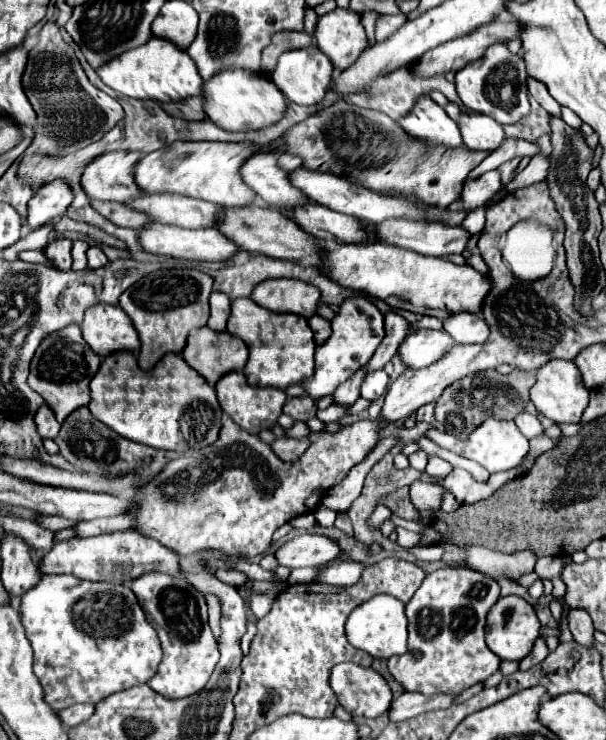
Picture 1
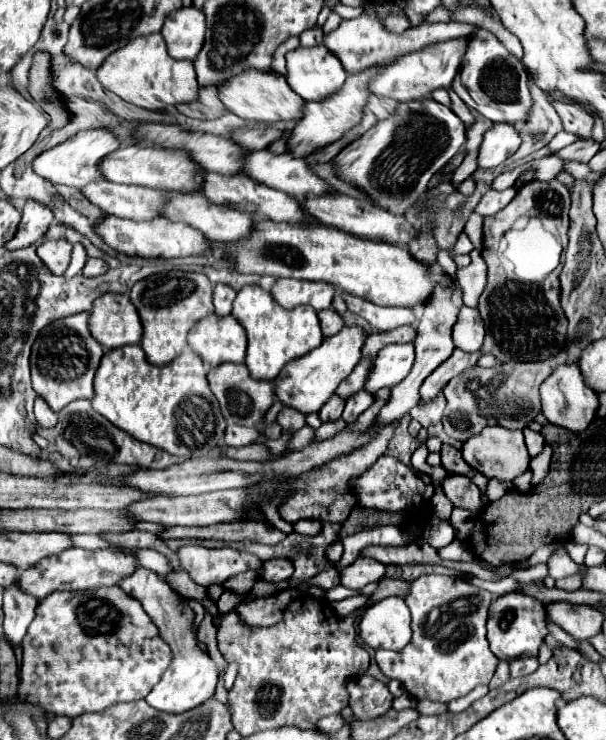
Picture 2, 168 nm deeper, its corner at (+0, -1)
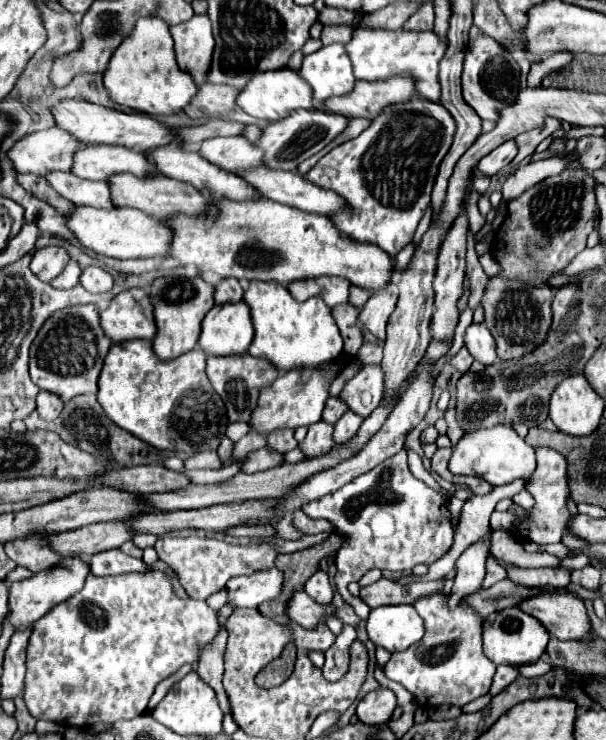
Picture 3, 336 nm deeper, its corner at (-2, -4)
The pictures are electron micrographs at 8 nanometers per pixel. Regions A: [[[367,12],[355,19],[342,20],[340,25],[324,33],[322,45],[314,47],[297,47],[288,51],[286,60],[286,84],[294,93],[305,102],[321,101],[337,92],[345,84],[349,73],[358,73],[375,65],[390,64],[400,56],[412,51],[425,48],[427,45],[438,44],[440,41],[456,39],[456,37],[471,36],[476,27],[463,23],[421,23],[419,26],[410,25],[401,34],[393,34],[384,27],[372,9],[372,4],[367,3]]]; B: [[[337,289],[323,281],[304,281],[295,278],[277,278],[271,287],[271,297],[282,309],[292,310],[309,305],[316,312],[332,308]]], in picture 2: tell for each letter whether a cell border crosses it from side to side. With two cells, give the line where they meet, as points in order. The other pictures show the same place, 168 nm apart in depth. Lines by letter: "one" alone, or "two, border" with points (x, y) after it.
A: two, border (322, 44), (342, 64), (342, 67), (348, 73)
B: one

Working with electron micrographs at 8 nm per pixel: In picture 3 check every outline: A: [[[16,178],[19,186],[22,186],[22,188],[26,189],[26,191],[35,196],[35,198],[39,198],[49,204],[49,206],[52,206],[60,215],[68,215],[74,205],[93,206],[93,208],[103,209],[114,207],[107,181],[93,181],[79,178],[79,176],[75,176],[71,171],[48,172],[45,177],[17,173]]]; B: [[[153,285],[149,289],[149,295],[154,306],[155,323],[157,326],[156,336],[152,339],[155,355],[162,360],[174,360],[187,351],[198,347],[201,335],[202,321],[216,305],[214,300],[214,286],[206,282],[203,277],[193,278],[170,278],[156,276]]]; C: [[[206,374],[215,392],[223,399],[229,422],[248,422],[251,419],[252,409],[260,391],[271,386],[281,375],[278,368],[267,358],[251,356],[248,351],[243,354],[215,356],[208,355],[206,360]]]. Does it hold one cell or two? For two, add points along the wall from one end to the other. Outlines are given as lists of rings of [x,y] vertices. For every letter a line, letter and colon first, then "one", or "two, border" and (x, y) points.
A: two, border (44, 177), (55, 190), (73, 205)
B: one
C: one

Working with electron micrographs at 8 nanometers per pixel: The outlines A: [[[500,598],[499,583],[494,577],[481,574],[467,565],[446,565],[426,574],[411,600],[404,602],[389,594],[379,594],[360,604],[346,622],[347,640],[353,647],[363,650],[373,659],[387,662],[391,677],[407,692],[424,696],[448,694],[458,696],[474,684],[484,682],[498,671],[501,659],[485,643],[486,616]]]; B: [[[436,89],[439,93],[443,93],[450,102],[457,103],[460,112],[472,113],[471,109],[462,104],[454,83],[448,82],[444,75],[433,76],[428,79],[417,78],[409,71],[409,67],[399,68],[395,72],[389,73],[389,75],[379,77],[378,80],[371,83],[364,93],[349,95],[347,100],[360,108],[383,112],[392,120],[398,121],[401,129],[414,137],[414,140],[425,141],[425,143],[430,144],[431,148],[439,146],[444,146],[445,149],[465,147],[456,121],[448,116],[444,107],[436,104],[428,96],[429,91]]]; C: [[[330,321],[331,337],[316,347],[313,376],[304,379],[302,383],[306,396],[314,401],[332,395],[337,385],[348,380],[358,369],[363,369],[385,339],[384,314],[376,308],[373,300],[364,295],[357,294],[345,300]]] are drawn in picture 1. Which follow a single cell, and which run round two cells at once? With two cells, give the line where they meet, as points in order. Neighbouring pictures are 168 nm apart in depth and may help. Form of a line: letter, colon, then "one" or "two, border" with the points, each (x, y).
A: two, border (406, 605), (406, 652), (393, 655), (386, 661)
B: two, border (427, 95), (422, 94), (409, 111), (397, 120)
C: one

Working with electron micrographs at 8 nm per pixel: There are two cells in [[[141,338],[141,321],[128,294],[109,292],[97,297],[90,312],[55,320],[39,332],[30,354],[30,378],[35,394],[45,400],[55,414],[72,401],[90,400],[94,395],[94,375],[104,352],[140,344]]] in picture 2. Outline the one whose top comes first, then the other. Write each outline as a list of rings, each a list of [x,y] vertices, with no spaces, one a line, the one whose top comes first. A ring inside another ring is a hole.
[[[105,293],[92,303],[88,329],[104,350],[140,344],[142,326],[128,294]]]
[[[82,312],[65,317],[61,320],[55,320],[54,324],[48,325],[45,330],[41,330],[35,343],[33,343],[30,354],[30,378],[33,390],[38,397],[41,397],[55,414],[59,412],[72,401],[80,399],[90,400],[94,395],[93,380],[99,362],[104,355],[104,347],[93,340],[88,329],[89,312]]]

